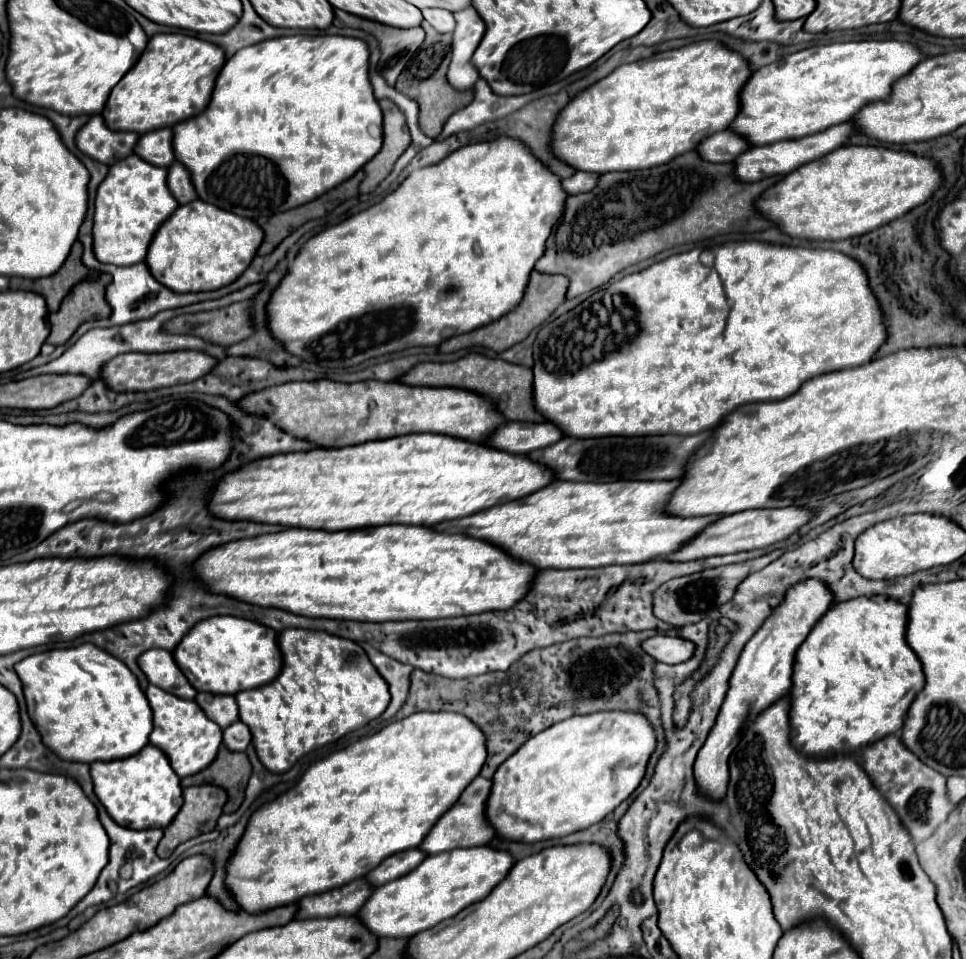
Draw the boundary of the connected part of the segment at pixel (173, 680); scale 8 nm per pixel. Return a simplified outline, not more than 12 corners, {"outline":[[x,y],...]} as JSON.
{"outline":[[151,649],[137,659],[149,683],[181,699],[197,691],[173,655]]}

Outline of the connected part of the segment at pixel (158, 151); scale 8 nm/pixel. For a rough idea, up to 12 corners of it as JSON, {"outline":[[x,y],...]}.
{"outline":[[171,129],[143,133],[135,155],[157,167],[175,161]]}

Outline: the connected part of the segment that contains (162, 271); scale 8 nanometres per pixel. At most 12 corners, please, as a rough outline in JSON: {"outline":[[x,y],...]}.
{"outline":[[195,199],[145,263],[173,291],[233,283],[263,241],[253,219]]}

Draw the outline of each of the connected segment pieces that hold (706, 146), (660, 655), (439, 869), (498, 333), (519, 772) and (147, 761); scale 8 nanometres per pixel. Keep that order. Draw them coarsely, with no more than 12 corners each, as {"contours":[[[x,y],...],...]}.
{"contours":[[[731,131],[709,135],[695,147],[699,159],[731,163],[747,149]],[[655,635],[641,649],[659,663],[683,663],[695,645]],[[429,855],[357,911],[375,937],[413,937],[485,899],[511,855]],[[533,271],[521,303],[439,353],[495,353],[523,341],[565,301],[567,277]],[[599,711],[527,739],[485,819],[519,843],[587,829],[639,787],[643,715]],[[163,751],[91,763],[111,819],[167,827],[183,805]]]}

